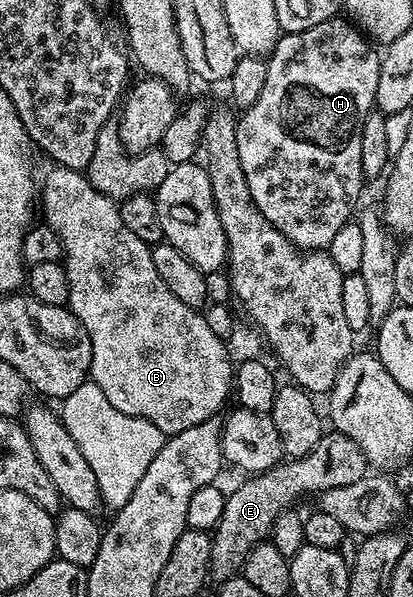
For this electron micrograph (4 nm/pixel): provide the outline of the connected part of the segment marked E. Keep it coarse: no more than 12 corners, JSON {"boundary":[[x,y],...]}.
{"boundary":[[335,430],[225,496],[210,576],[224,581],[304,495],[365,478]]}

